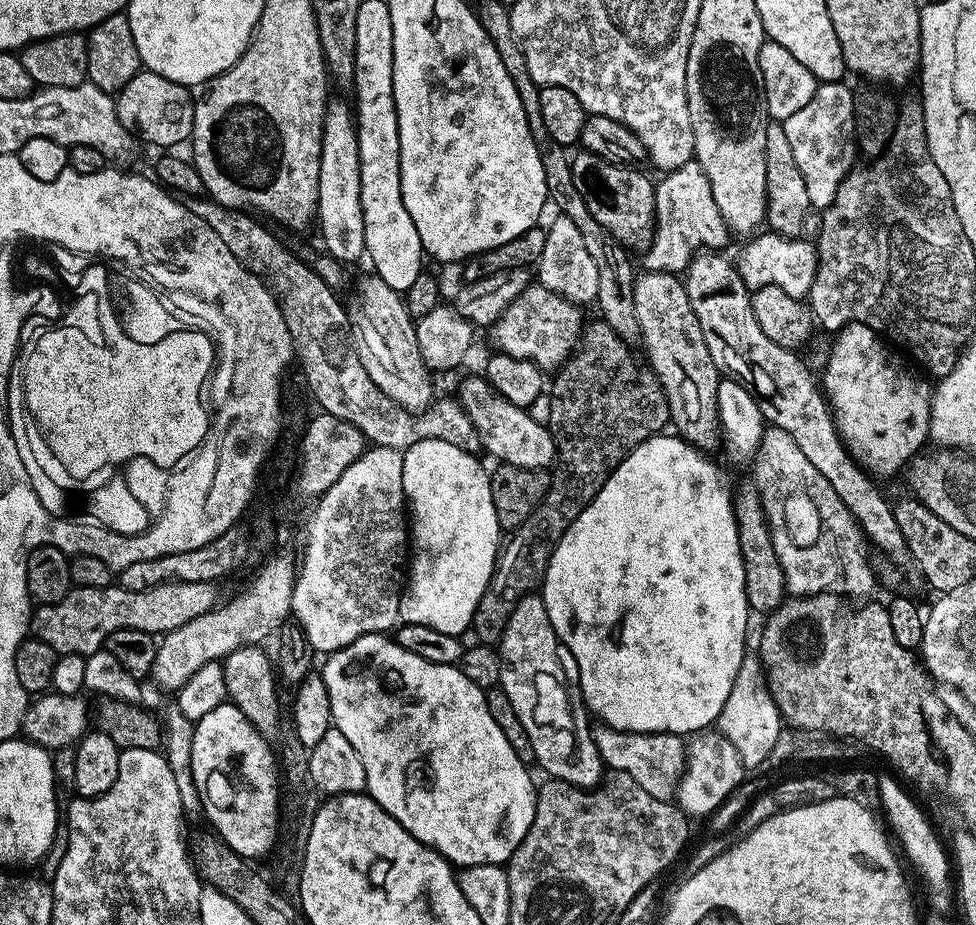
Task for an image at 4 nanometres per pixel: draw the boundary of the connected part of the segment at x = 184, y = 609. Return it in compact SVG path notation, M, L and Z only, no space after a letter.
M170 582L154 586L148 592L111 588L78 588L57 604L41 604L30 617L30 628L35 639L46 642L61 656L74 654L87 657L101 651L107 645L108 636L114 630L142 630L153 634L165 634L177 630L192 618L206 614L218 604L215 583Z

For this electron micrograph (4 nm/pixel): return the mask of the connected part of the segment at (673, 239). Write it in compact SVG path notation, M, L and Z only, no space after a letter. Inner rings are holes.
M695 158L659 178L661 180L656 184L656 232L646 252L653 269L680 274L701 250L723 249L730 237L730 229L718 210L710 182Z

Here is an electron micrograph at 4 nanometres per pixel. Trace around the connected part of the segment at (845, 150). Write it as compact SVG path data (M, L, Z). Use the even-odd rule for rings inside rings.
M844 82L821 83L814 98L810 98L798 114L790 114L790 118L782 121L786 138L794 150L794 159L798 161L798 170L802 170L806 182L806 194L810 194L810 202L816 210L831 206L834 194L838 194L838 186L842 186L846 174L852 171L858 159L854 92L846 85Z

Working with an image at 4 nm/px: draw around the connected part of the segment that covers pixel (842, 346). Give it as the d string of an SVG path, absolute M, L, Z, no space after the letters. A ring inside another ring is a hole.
M845 324L833 340L836 341L828 348L828 361L822 366L822 392L830 405L836 429L848 451L873 477L892 476L929 443L933 389L930 384L928 388L929 381L923 375L912 376L911 370L890 349L884 348L880 333L870 326Z

